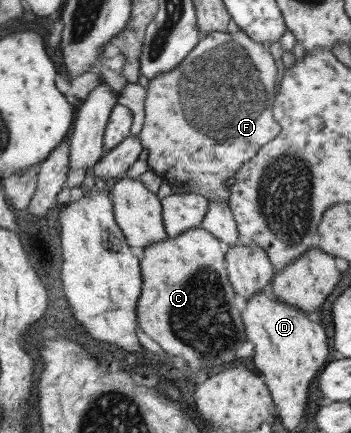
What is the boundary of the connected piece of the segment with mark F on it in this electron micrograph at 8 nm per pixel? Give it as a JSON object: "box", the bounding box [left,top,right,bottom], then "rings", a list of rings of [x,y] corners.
{"box":[137,29,280,202],"rings":[[[240,29],[234,34],[210,32],[199,38],[180,63],[148,81],[143,102],[144,123],[137,136],[149,169],[162,180],[170,179],[166,175],[166,165],[172,167],[168,157],[176,155],[176,159],[180,159],[180,155],[186,155],[186,175],[190,173],[190,167],[194,171],[198,167],[198,177],[180,177],[183,192],[202,194],[208,202],[227,200],[230,191],[227,190],[226,179],[233,177],[242,163],[280,132],[280,126],[270,113],[270,81],[274,79],[274,73],[276,67],[270,59],[267,45],[252,40]]]}

